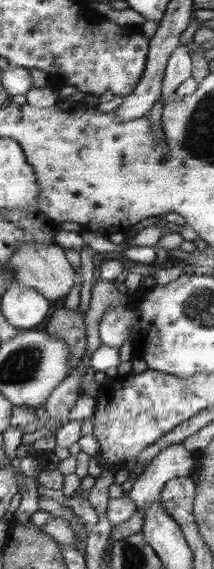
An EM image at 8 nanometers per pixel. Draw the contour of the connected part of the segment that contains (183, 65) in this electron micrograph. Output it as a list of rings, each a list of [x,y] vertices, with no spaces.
[[[177,46],[170,54],[164,69],[162,86],[160,91],[161,99],[172,101],[176,99],[174,91],[182,81],[190,77],[192,65],[187,47]]]

